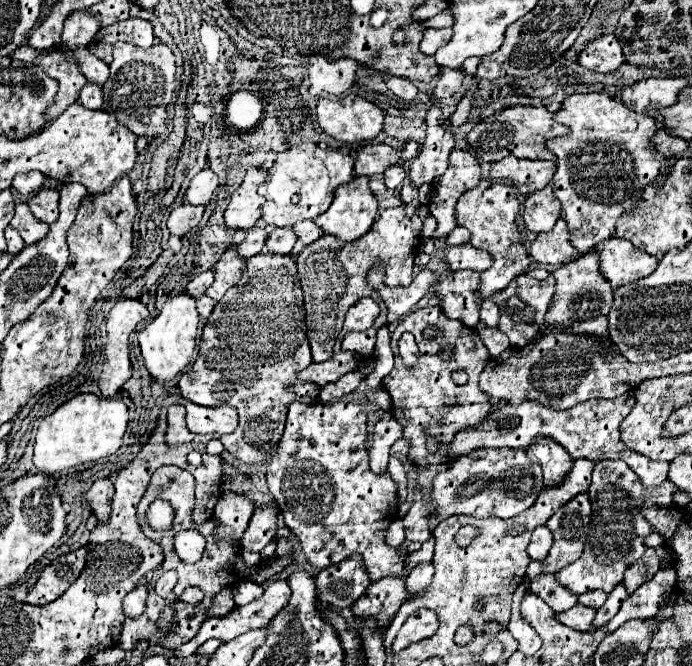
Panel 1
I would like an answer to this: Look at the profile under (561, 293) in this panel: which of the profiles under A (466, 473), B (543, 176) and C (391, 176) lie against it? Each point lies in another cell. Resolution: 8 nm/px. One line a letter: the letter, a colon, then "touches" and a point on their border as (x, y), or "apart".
A: apart
B: apart
C: apart

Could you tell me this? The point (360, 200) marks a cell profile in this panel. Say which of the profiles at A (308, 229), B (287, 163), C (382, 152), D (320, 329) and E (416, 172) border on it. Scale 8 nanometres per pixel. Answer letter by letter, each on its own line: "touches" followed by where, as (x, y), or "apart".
A: touches (319, 226)
B: touches (333, 198)
C: touches (369, 184)
D: touches (355, 239)
E: apart

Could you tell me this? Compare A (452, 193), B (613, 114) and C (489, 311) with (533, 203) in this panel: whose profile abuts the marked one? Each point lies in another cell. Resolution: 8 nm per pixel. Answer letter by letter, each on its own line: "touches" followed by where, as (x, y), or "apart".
A: apart
B: touches (557, 199)
C: apart

